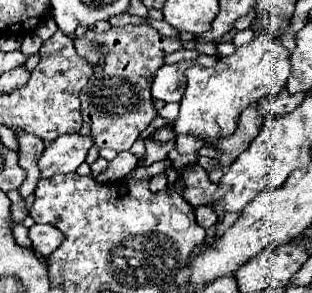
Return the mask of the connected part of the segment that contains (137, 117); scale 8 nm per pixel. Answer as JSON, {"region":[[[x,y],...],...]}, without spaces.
{"region":[[[129,24],[111,28],[103,34],[89,30],[81,38],[75,38],[75,50],[81,58],[87,62],[103,58],[103,68],[89,78],[87,86],[79,94],[81,114],[91,126],[91,136],[95,138],[97,148],[111,148],[115,152],[131,148],[157,114],[151,98],[151,78],[165,64],[165,54],[181,48],[183,42],[179,38],[165,38],[149,24]]]}

